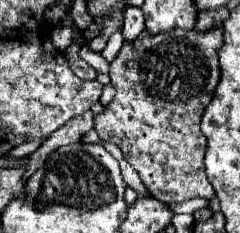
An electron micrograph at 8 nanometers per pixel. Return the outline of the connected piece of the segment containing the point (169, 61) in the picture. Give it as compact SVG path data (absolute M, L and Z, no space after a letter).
M220 27L218 31L206 31L206 35L182 29L166 31L162 35L146 35L144 31L134 43L124 43L118 57L110 63L108 75L116 87L116 97L108 103L102 115L94 117L94 129L102 141L110 141L122 149L124 159L138 171L148 193L158 197L162 203L182 203L192 197L214 197L214 187L204 171L208 143L200 131L200 119L220 83L218 49L222 45L224 31Z

